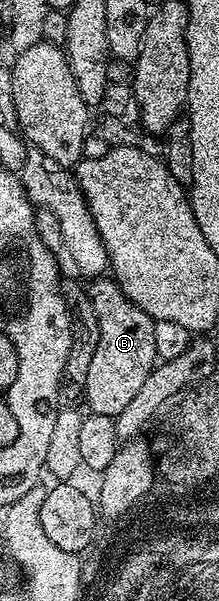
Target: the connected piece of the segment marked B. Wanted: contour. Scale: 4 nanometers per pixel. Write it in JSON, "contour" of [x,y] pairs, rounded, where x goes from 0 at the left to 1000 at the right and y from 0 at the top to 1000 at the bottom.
{"contour":[[[457,459],[393,484],[443,526],[452,564],[388,632],[388,676],[411,687],[525,696],[607,667],[607,659],[626,659],[644,639],[662,639],[662,626],[717,607],[699,572],[712,534],[571,493],[521,461]]]}

